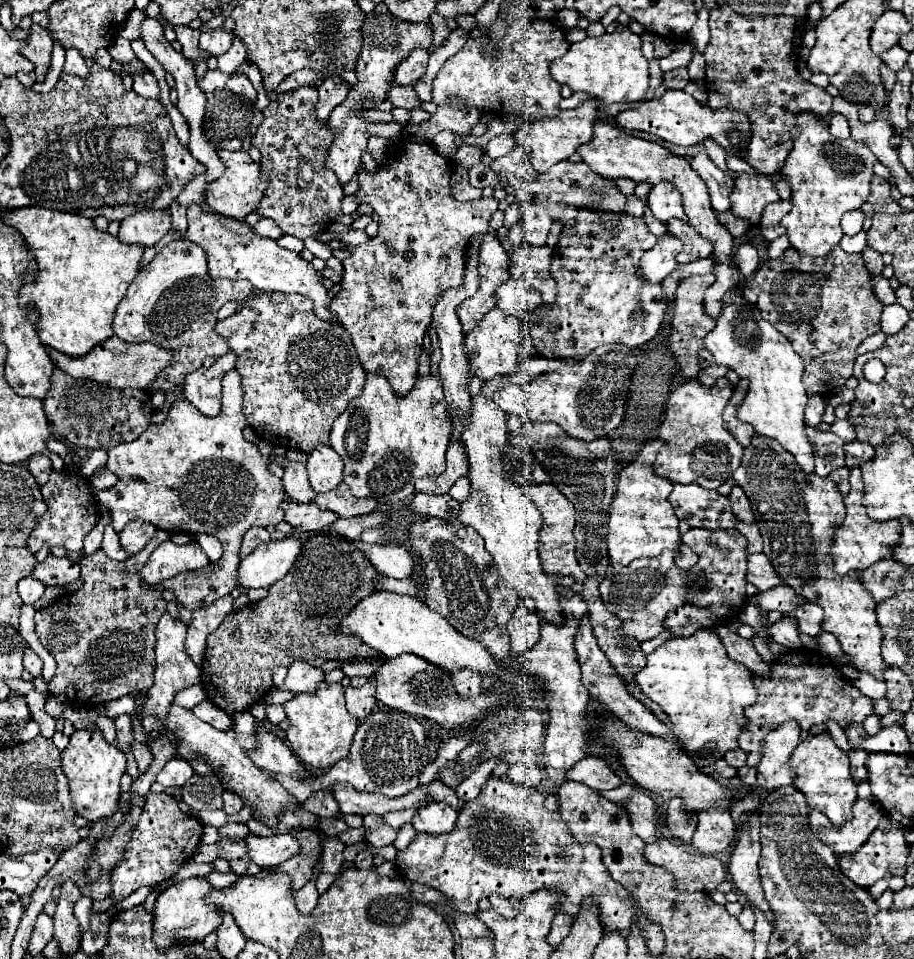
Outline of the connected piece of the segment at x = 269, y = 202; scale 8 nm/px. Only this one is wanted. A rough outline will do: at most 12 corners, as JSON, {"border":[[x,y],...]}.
{"border":[[317,90],[285,92],[253,136],[257,212],[301,240],[341,214]]}

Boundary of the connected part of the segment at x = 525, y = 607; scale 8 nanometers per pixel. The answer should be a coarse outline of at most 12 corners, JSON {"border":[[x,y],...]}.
{"border":[[523,598],[509,624],[511,652],[523,654],[539,640],[533,600]]}

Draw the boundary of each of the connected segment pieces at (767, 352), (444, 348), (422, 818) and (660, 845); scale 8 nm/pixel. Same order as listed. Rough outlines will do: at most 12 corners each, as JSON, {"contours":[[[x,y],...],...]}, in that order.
{"contours":[[[741,292],[705,348],[749,380],[737,418],[805,474],[803,360]],[[469,246],[463,284],[447,288],[431,326],[441,384],[459,440],[469,418],[469,364],[457,306],[479,288],[479,248]],[[447,802],[423,806],[413,828],[445,834],[455,828],[457,810]],[[675,838],[647,844],[649,862],[673,872],[681,892],[713,892],[729,878],[717,856]]]}

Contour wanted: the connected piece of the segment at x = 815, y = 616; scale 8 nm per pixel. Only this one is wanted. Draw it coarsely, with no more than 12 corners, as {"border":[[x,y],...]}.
{"border":[[803,604],[793,616],[799,632],[819,636],[823,612],[819,604]]}

